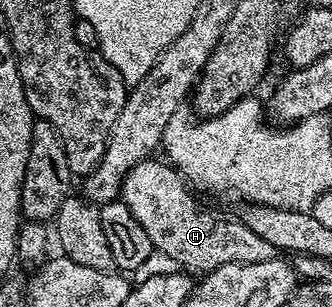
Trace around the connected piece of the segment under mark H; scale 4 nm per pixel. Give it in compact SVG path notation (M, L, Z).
M147 160L136 164L127 172L126 178L122 182L120 193L121 201L126 203L126 207L140 220L140 228L148 232L148 240L152 240L154 249L164 252L164 256L172 256L179 267L186 272L209 272L220 268L224 264L256 264L260 260L272 260L279 257L280 251L268 241L248 228L241 217L229 218L226 214L217 214L214 210L198 210L198 202L190 195L191 187L185 178L178 173L175 167L165 161L154 162Z

